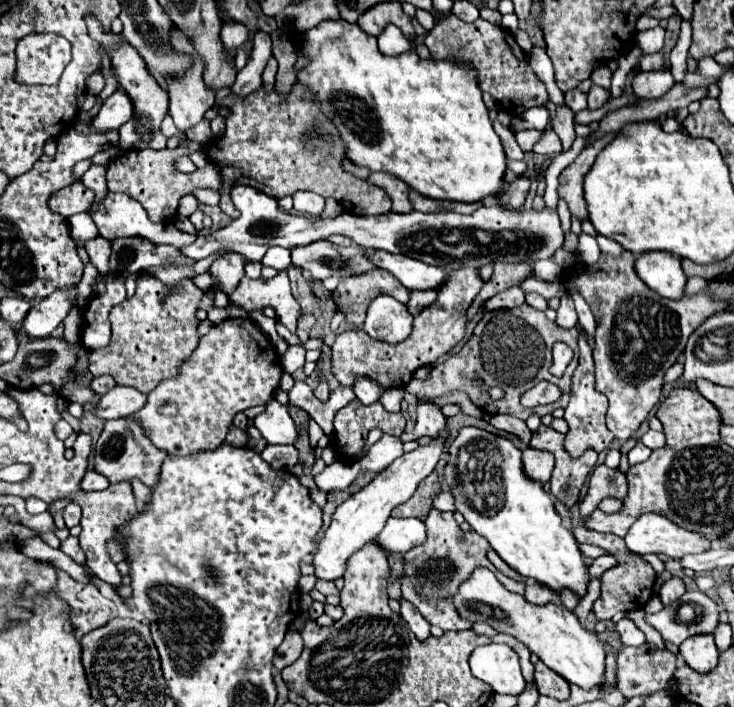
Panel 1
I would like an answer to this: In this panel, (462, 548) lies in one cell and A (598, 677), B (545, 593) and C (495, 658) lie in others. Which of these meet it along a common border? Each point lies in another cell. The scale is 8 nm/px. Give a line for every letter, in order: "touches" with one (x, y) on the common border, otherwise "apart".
A: touches (467, 578)
B: touches (525, 587)
C: apart

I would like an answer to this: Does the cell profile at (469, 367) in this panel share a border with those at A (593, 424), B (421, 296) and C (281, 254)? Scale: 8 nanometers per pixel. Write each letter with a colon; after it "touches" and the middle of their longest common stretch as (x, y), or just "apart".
A: touches (574, 368)
B: apart
C: apart

